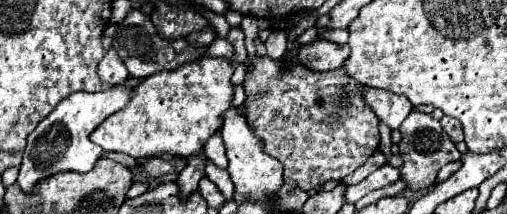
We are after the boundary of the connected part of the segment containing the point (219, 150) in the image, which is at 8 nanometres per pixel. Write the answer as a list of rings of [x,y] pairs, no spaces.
[[[211,136],[209,138],[209,160],[219,166],[227,168],[227,158],[225,158],[225,142],[221,136]]]

